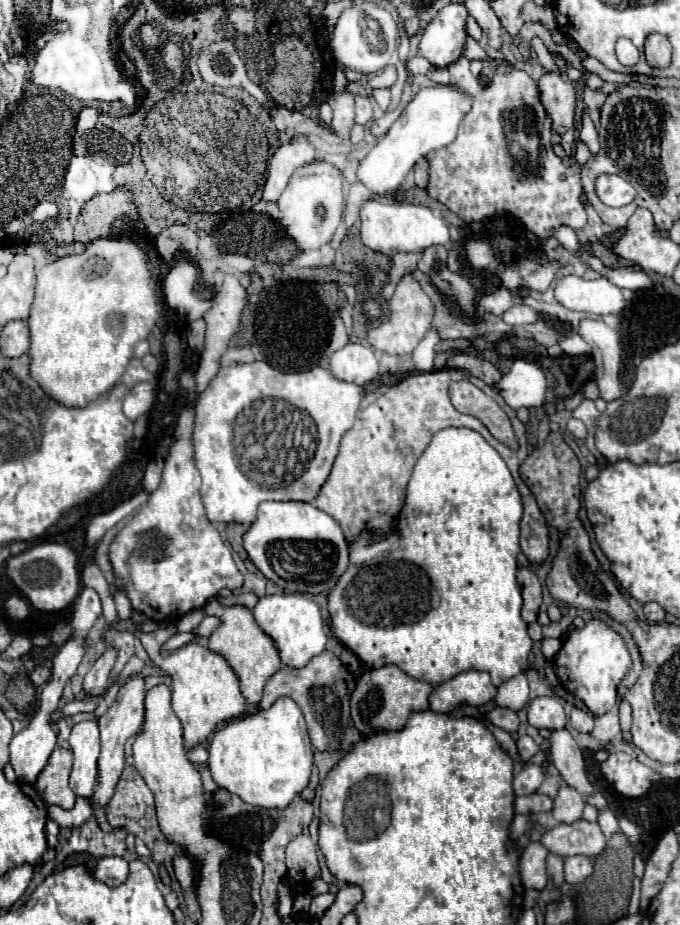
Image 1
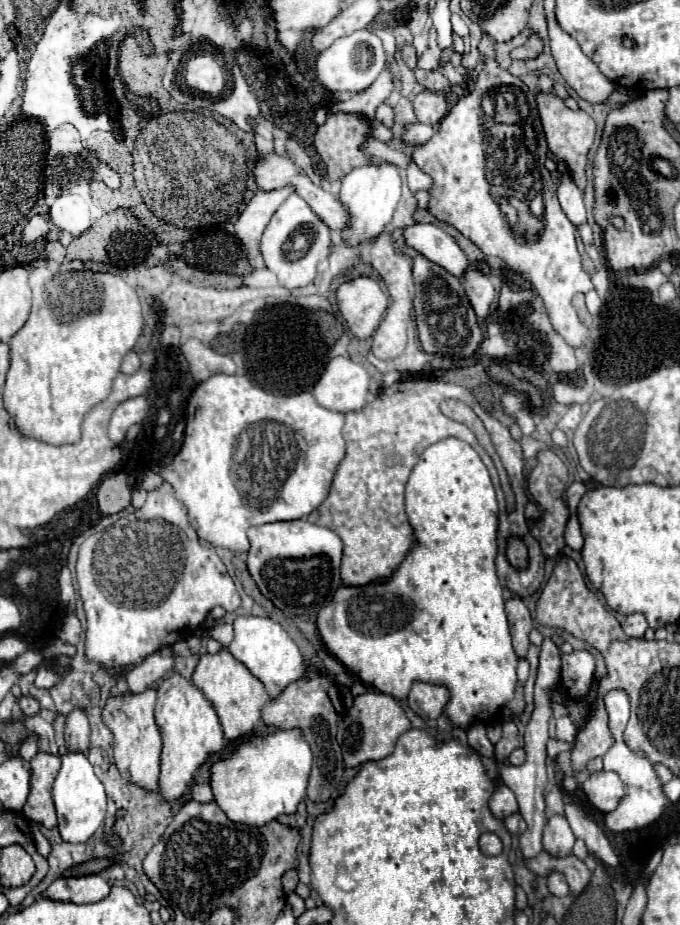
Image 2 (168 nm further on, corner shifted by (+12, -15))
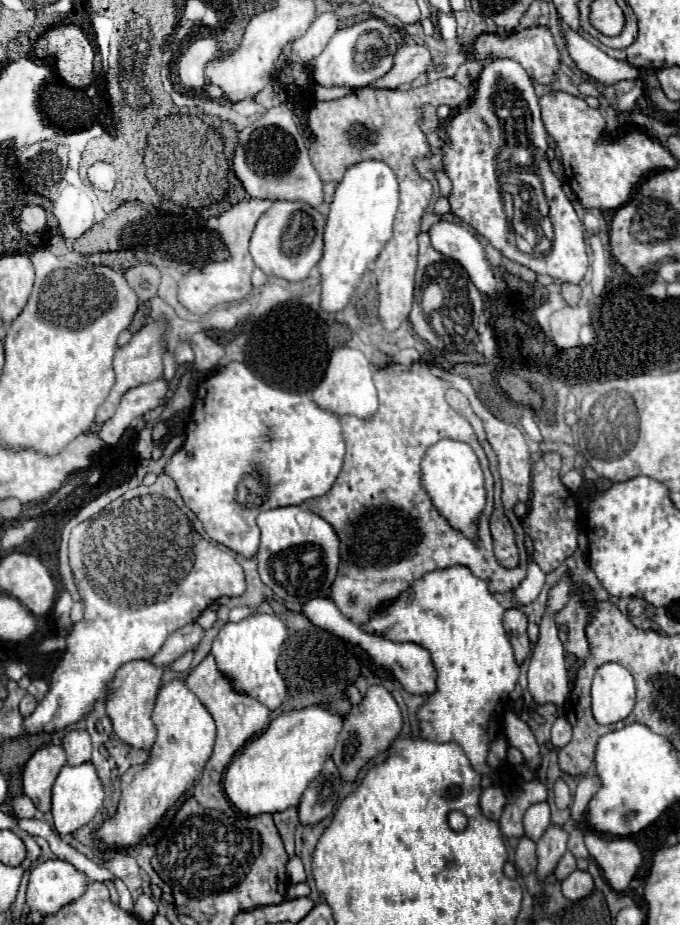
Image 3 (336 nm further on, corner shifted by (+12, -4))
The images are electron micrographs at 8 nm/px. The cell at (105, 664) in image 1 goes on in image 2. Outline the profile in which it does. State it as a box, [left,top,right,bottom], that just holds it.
[64,707,90,751]

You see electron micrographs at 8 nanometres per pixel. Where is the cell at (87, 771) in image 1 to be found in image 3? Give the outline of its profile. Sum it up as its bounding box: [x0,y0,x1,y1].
[50,762,104,836]

